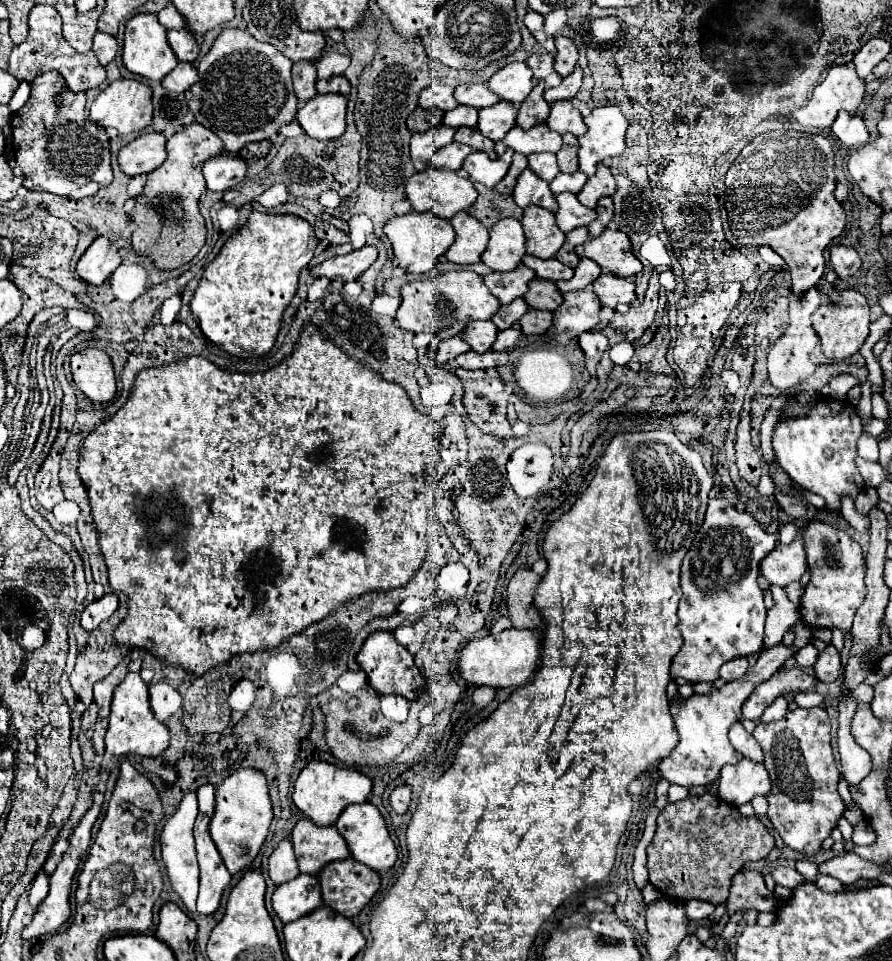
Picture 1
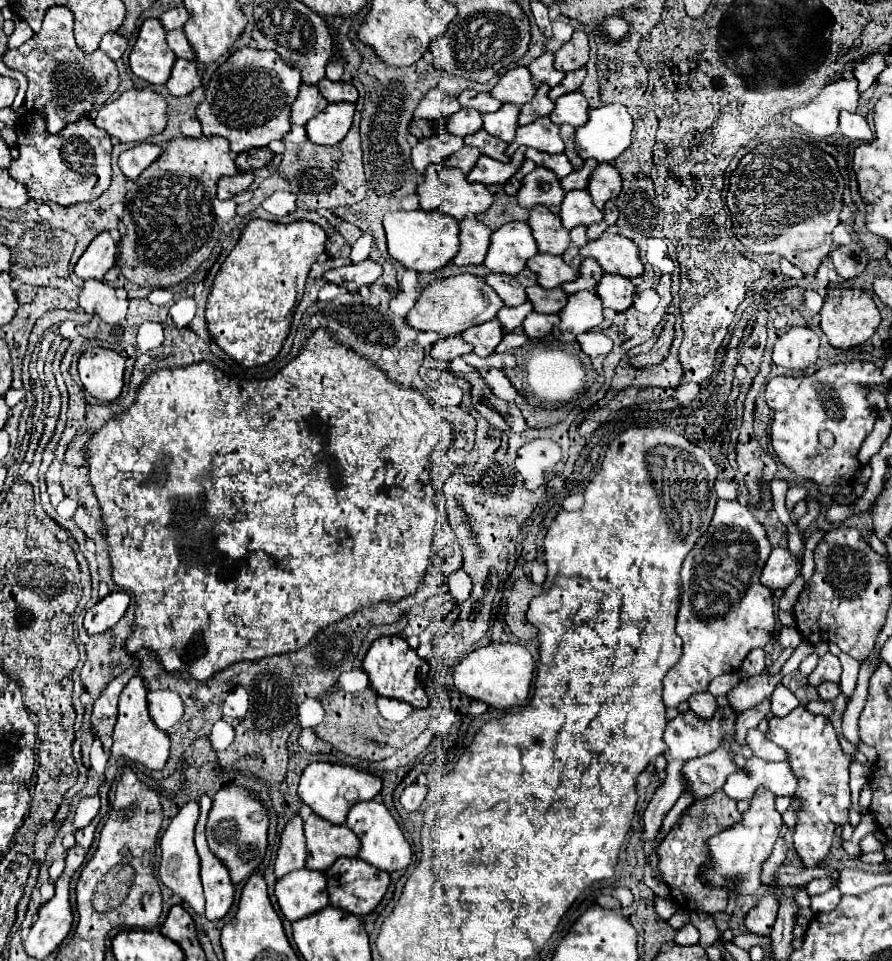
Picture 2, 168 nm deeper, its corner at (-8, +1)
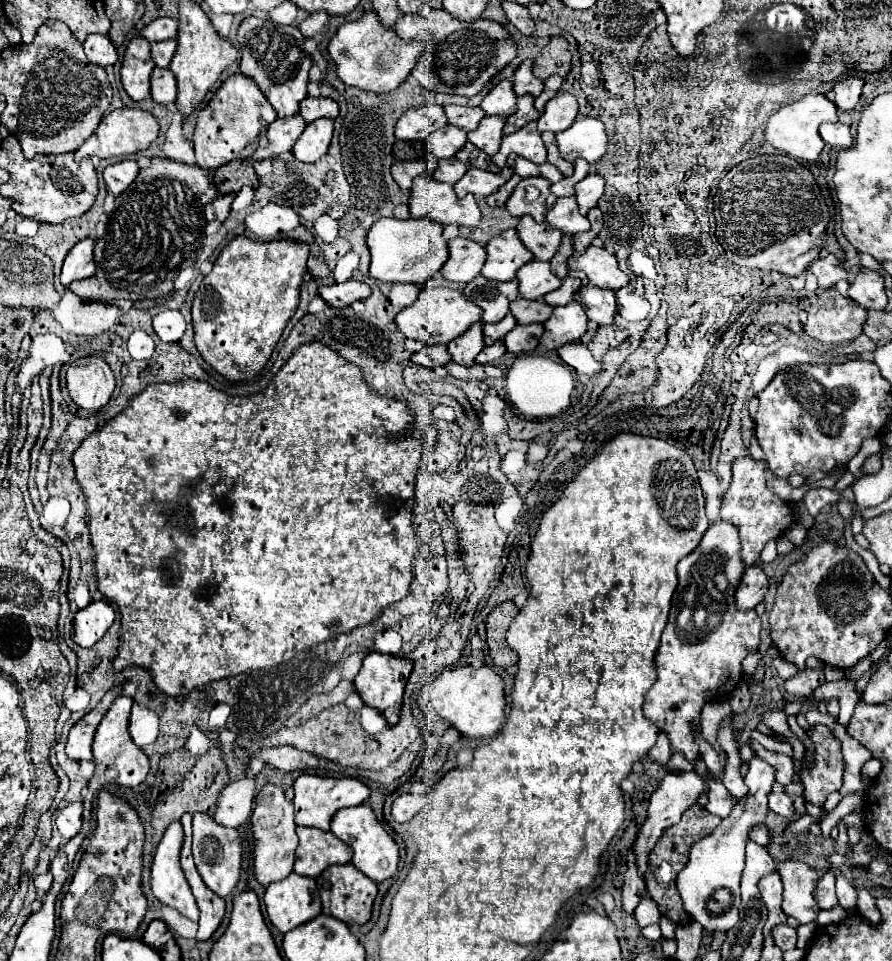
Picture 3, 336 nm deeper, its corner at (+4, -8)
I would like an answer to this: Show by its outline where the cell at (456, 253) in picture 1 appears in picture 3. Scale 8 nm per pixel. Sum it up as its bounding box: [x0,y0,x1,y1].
[441,236,485,282]

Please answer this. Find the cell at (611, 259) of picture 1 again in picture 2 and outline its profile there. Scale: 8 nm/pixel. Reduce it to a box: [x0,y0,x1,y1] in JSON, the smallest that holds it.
[581,235,643,279]

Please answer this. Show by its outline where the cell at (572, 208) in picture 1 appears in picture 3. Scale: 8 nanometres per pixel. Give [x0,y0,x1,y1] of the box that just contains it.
[547,196,589,234]

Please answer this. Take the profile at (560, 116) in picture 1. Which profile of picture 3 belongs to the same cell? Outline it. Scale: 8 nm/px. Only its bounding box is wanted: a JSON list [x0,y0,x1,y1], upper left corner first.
[537,92,577,132]

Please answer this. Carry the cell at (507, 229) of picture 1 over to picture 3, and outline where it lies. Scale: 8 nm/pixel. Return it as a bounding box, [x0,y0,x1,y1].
[481,230,533,282]

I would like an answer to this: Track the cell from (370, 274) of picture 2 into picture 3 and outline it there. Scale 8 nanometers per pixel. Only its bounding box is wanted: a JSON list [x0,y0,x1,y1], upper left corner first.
[319,280,371,308]

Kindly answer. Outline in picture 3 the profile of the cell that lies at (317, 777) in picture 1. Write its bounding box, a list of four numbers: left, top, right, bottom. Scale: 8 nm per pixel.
[293,774,369,830]

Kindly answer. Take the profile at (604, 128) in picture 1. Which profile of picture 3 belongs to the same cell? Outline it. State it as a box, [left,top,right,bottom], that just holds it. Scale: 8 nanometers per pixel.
[557,118,607,164]

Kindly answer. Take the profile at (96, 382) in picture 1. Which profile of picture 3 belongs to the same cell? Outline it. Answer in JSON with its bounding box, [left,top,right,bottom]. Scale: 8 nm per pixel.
[67,358,115,410]

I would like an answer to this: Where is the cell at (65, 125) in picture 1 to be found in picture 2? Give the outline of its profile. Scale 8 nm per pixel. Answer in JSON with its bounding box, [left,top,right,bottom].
[9,111,111,207]

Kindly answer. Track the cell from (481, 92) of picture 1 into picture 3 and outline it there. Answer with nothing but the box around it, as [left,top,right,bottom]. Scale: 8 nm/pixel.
[445,104,485,130]

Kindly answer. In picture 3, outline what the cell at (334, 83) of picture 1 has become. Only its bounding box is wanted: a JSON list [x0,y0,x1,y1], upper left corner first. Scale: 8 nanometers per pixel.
[299,96,339,124]

